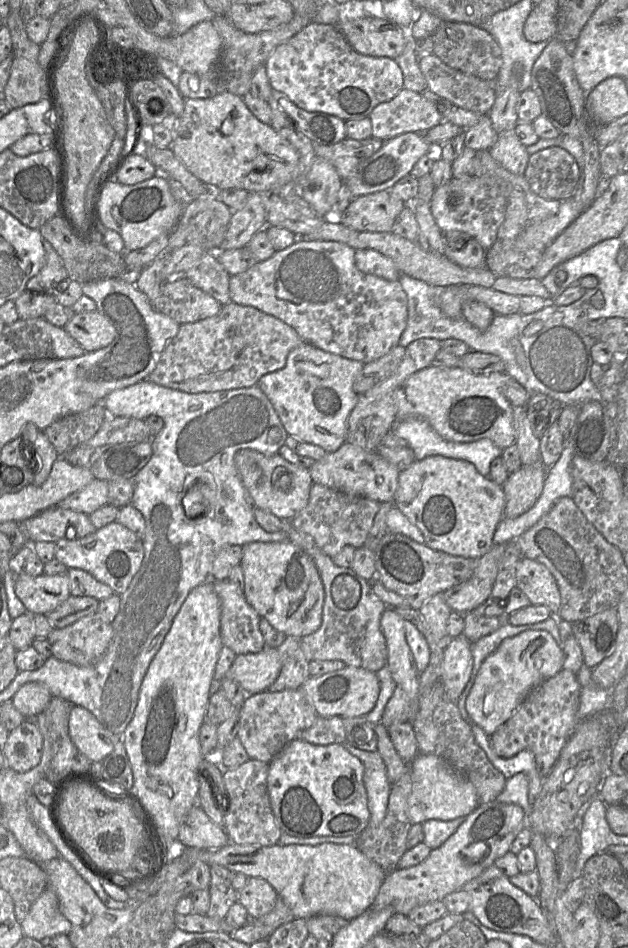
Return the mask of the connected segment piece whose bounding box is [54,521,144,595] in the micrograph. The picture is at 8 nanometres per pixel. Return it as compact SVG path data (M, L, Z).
M117 521L96 529L85 537L62 538L55 542L54 558L64 564L67 569L82 569L98 581L108 585L115 594L119 595L128 588L141 566L143 557L142 539Z

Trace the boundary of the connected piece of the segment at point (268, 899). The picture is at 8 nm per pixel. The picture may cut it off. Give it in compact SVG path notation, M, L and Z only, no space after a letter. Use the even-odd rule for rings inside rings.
M249 877L246 885L238 892L237 902L245 907L250 919L257 919L271 912L276 901L276 891L263 878Z

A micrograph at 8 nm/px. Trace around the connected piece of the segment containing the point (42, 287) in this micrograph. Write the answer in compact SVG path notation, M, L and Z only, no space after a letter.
M42 240L44 264L37 275L26 283L26 290L57 296L66 289L67 271L53 246Z

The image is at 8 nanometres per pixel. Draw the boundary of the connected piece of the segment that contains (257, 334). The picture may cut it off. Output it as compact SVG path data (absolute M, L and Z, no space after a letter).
M230 301L213 317L180 324L178 333L164 347L148 380L186 393L247 388L257 385L262 376L282 369L286 364L289 352L302 343L303 340L298 333L280 319L254 307Z

